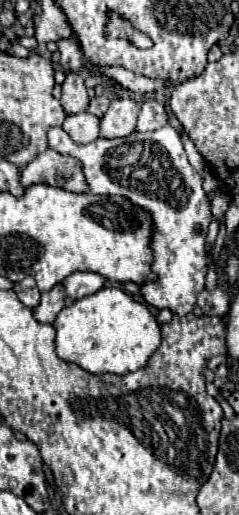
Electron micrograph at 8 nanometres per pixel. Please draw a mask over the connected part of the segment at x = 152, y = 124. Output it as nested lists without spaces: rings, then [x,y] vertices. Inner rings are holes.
[[[145,100],[143,106],[141,106],[141,112],[139,112],[137,130],[139,132],[151,132],[151,130],[157,130],[165,124],[167,124],[165,106],[157,100]]]

